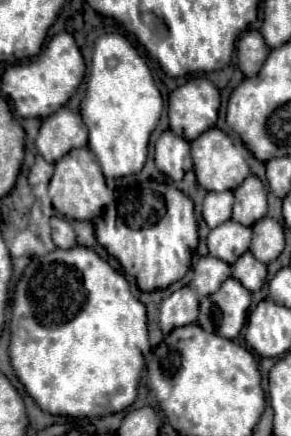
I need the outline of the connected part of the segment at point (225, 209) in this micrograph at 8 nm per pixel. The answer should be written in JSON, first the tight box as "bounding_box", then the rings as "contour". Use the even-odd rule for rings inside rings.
{"bounding_box":[203,191,233,229],"contour":[[[231,191],[207,193],[207,197],[203,201],[203,219],[213,229],[231,219],[231,209],[233,209],[233,193]]]}

